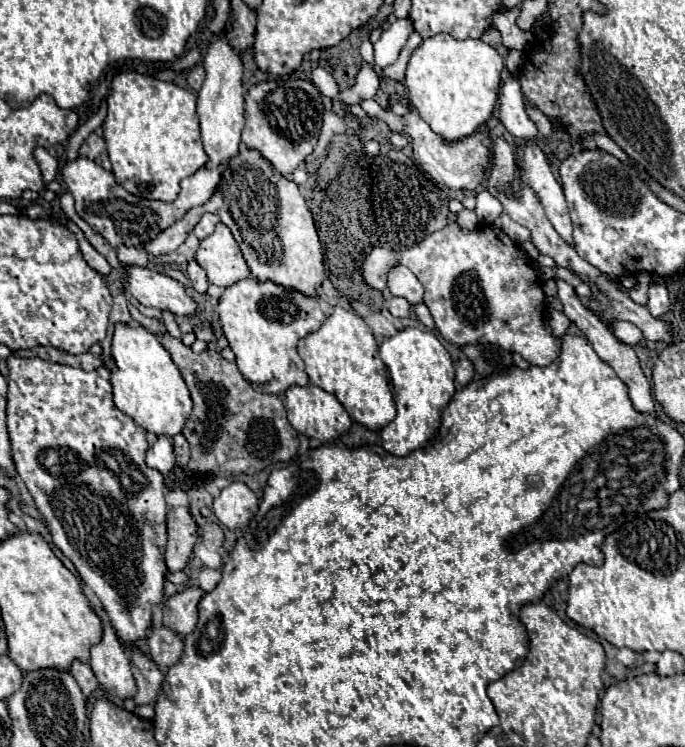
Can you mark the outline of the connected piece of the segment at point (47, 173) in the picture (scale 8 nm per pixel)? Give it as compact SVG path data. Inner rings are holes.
M36 148L36 150L34 150L34 156L36 156L36 162L38 162L38 166L40 166L44 184L50 184L50 182L56 178L58 160L56 160L54 156L50 156L44 148Z

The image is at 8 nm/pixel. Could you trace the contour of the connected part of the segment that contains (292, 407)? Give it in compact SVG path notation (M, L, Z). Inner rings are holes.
M290 386L286 390L286 410L290 424L308 438L318 438L320 442L332 442L338 440L340 434L348 432L352 426L352 418L346 412L346 408L338 402L338 398L318 386Z

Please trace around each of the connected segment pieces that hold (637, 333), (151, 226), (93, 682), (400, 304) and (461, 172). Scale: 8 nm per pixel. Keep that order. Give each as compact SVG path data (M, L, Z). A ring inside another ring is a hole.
M616 322L614 324L614 336L626 344L640 344L640 340L644 340L642 330L636 324L630 322Z
M76 158L76 160L68 162L62 170L62 178L64 178L66 188L70 190L70 194L76 200L78 216L92 230L96 230L100 236L104 236L104 240L114 250L118 250L120 246L138 248L138 246L154 240L158 236L158 232L172 226L190 208L204 204L214 194L222 172L224 172L224 166L218 166L214 170L200 168L198 172L194 172L192 176L182 180L182 190L180 190L178 198L170 204L160 202L160 200L142 200L142 198L126 192L126 188L122 188L122 184L116 182L112 172L106 172L102 166L94 164L92 160L86 160L86 158Z
M74 662L70 668L70 674L74 676L74 680L78 682L80 690L84 692L84 696L92 696L98 690L98 680L90 668L90 664L82 664L82 662Z
M392 298L386 306L388 306L388 310L390 310L392 316L406 318L410 314L410 302L406 298Z
M408 102L408 112L404 116L384 114L382 120L392 130L406 132L412 138L412 148L414 148L416 162L438 184L442 184L442 186L446 186L450 190L476 190L476 186L486 180L484 172L486 172L488 160L490 160L490 146L492 146L490 132L488 132L486 124L478 126L478 130L474 134L470 134L470 136L464 136L464 138L454 140L454 142L448 142L448 140L442 140L442 136L438 136L436 132L430 130L430 126L418 116L418 112L414 112L414 106L410 102Z

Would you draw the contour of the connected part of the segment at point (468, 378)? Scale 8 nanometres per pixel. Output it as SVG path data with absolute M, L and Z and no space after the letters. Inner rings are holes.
M460 358L460 362L456 364L456 382L460 386L466 386L468 382L472 382L474 378L474 366L470 364L468 358Z

